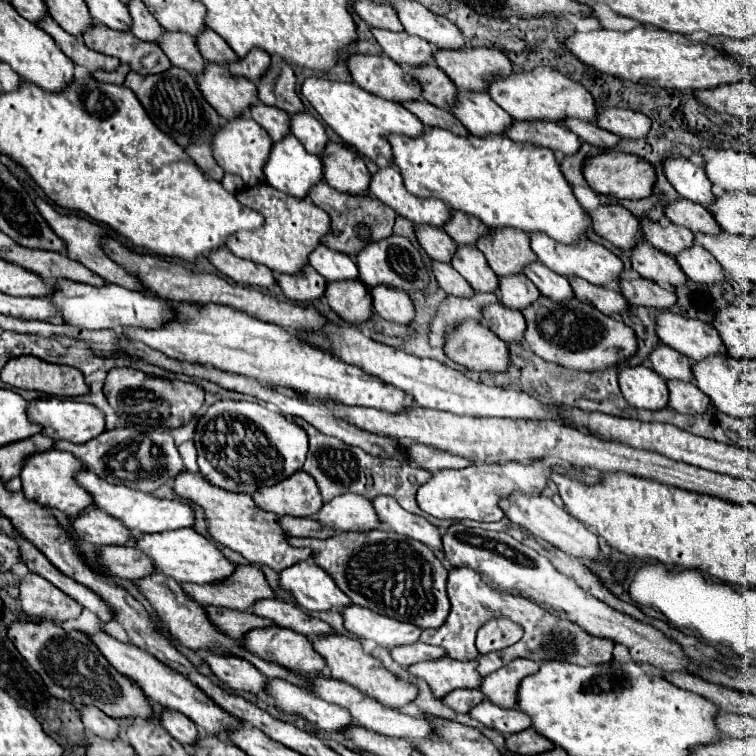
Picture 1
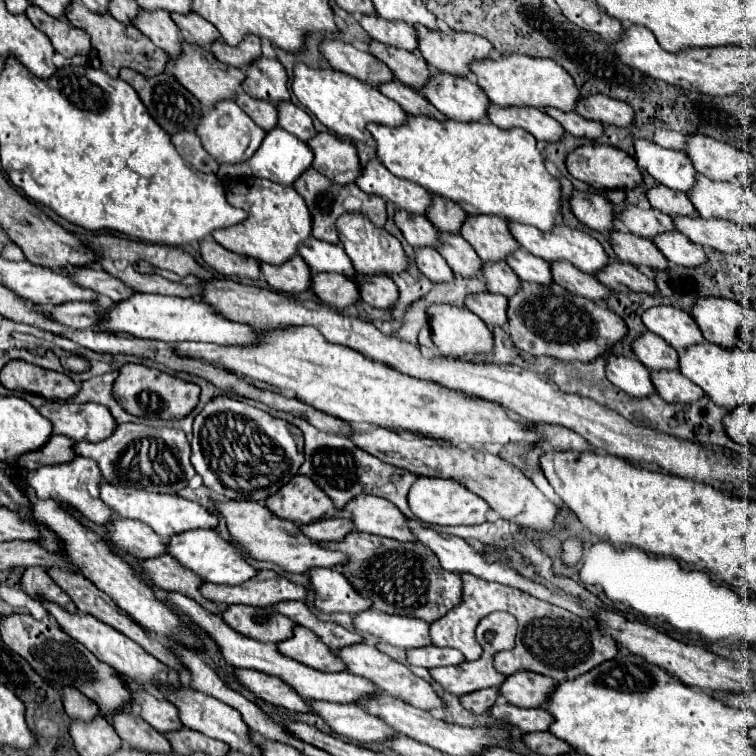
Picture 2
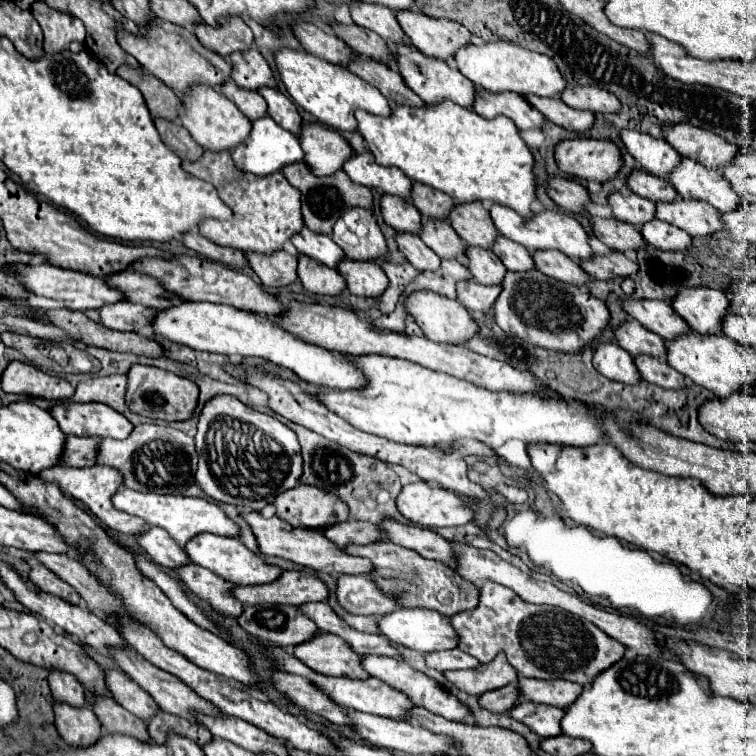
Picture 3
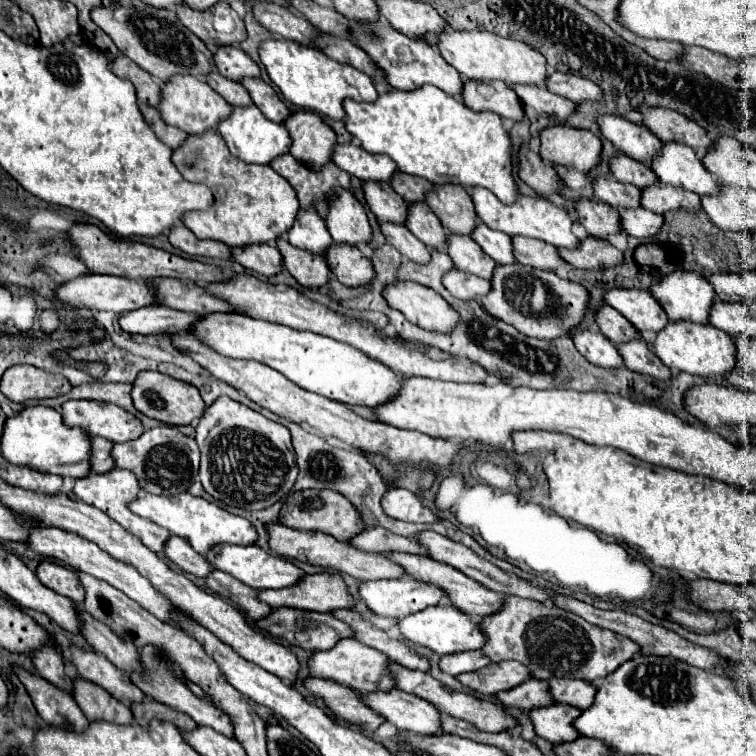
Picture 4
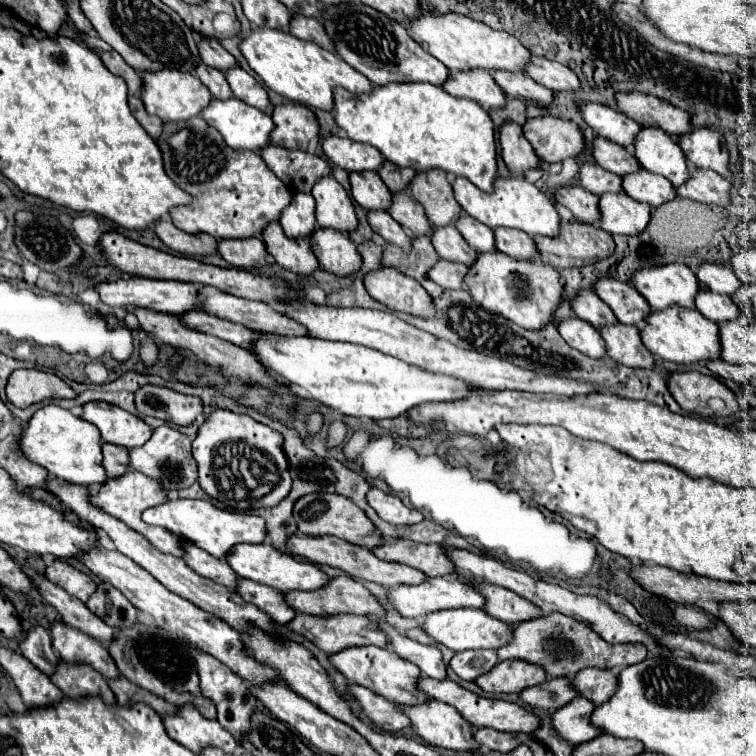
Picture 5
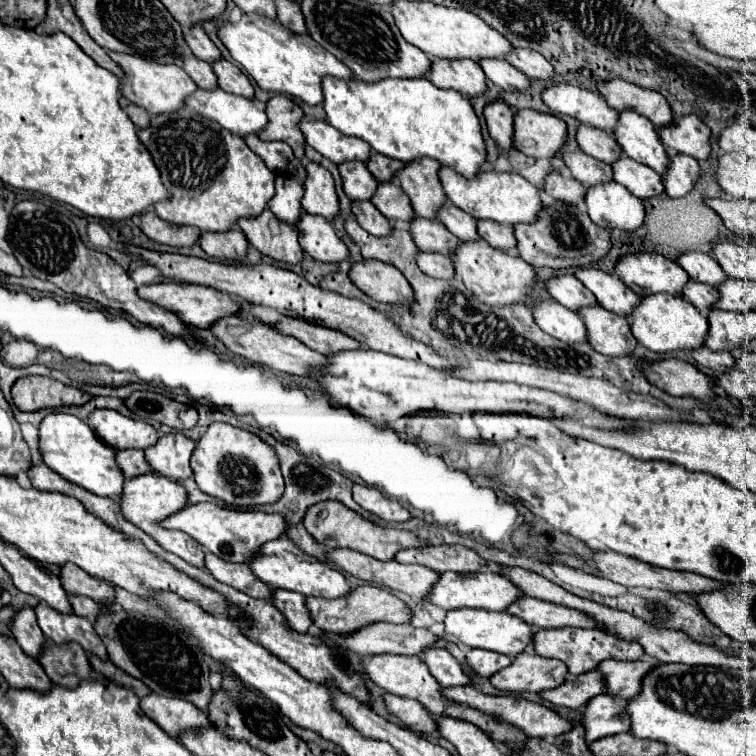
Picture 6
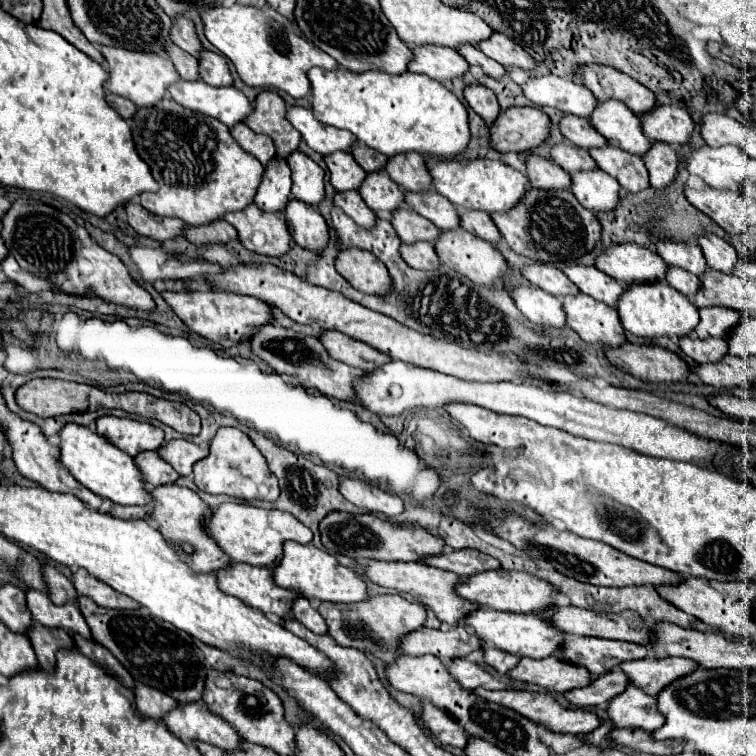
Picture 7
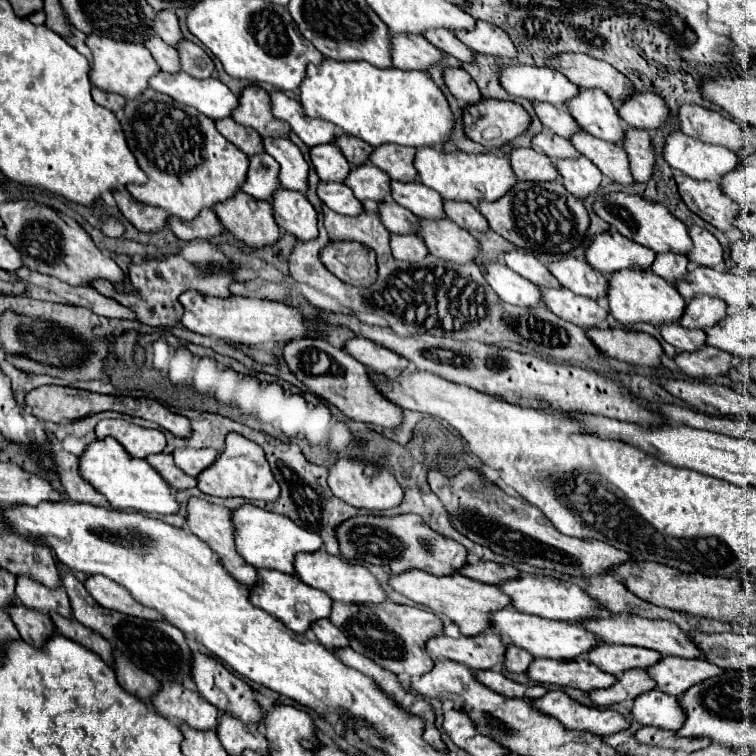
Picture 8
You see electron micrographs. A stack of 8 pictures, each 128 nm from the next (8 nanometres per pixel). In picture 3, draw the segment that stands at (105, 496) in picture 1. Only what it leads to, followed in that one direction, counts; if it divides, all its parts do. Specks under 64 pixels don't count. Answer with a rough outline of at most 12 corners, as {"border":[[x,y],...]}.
{"border":[[120,488],[118,510],[180,546],[210,532],[238,538],[216,502]]}

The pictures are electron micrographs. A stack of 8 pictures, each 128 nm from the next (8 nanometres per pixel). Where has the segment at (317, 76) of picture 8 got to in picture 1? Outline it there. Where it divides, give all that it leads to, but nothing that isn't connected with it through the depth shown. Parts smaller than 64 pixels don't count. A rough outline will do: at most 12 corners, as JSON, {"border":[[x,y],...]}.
{"border":[[388,134],[408,192],[570,244],[592,226],[554,154]]}

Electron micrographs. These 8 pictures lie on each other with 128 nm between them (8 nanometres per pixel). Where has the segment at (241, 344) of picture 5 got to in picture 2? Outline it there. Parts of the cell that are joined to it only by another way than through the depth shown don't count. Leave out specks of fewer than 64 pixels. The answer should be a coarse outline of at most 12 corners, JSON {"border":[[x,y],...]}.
{"border":[[68,302],[52,316],[70,328],[96,324],[96,304]]}

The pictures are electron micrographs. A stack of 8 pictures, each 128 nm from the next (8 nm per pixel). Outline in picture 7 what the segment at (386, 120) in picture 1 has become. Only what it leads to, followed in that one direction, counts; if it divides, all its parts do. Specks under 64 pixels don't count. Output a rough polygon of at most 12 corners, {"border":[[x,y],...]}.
{"border":[[212,6],[204,36],[242,82],[292,98],[338,62],[270,6]]}

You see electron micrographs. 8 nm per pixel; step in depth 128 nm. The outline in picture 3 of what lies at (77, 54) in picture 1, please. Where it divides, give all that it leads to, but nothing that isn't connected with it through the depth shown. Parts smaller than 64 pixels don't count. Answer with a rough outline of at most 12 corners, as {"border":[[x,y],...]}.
{"border":[[44,2],[32,4],[32,16],[44,32],[44,52],[84,42],[84,24]]}

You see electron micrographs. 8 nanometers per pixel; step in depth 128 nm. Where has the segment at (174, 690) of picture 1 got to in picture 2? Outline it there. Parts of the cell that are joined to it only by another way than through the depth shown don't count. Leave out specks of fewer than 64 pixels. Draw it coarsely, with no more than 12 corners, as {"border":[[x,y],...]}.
{"border":[[40,600],[68,636],[140,684],[178,674],[102,620]]}

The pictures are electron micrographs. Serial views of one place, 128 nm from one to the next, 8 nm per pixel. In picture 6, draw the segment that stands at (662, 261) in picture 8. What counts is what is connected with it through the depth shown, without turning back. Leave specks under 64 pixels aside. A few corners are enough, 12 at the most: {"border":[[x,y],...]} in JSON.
{"border":[[690,280],[682,296],[702,314],[708,314],[718,300],[712,286]]}

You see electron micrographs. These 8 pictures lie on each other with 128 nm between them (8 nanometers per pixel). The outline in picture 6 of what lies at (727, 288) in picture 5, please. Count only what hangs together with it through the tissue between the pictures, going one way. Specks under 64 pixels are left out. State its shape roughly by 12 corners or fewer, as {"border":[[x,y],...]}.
{"border":[[686,252],[676,264],[690,280],[708,286],[726,280],[710,254]]}

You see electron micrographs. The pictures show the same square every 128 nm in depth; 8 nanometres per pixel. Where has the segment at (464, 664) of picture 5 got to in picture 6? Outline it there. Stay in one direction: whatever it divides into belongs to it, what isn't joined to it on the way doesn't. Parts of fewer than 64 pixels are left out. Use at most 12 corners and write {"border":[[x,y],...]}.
{"border":[[474,648],[466,654],[478,676],[490,678],[512,658]]}

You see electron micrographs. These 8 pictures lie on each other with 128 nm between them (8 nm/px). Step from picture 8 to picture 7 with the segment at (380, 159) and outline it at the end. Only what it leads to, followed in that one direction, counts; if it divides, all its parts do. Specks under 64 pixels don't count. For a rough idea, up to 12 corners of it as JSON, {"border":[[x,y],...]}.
{"border":[[418,152],[390,156],[384,170],[402,190],[432,188]]}

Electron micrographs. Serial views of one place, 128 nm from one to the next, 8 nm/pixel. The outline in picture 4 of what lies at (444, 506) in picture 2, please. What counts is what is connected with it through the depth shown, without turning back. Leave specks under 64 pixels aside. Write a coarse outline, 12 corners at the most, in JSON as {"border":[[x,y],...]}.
{"border":[[392,488],[382,496],[384,514],[402,522],[432,524],[438,516],[422,496]]}

